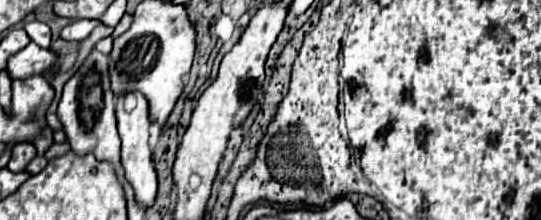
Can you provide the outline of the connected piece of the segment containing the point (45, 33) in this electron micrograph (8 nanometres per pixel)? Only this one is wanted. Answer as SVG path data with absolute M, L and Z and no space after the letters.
M32 21L32 23L26 23L26 33L30 35L32 41L36 41L36 45L40 47L50 47L50 27L46 23L40 23L40 21Z

